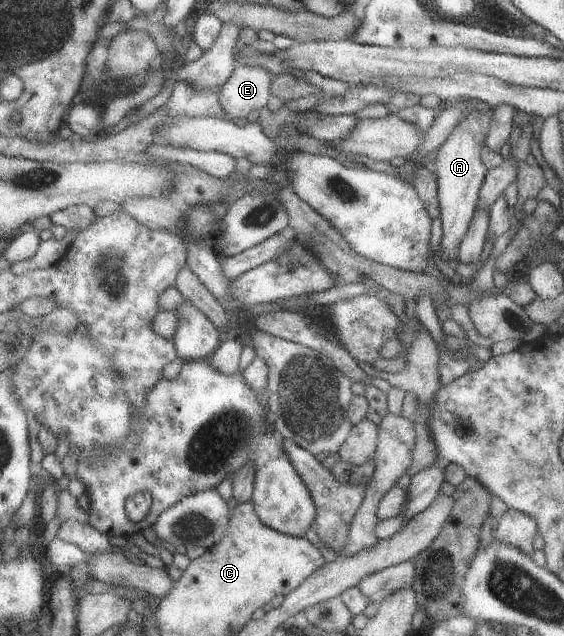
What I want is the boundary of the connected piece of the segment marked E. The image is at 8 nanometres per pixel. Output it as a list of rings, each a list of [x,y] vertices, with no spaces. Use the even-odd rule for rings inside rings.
[[[236,65],[230,78],[218,91],[223,113],[245,119],[251,111],[262,111],[271,97],[273,75],[262,67]]]

